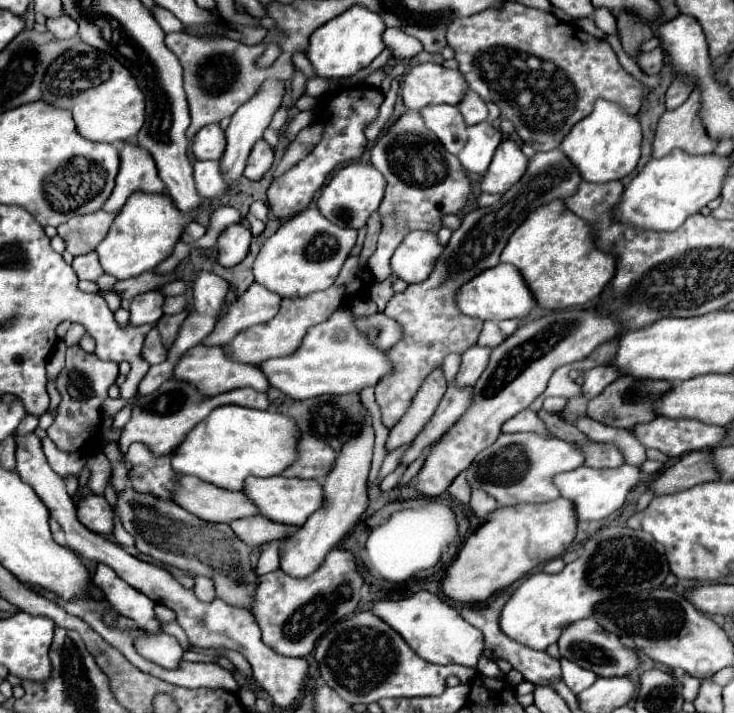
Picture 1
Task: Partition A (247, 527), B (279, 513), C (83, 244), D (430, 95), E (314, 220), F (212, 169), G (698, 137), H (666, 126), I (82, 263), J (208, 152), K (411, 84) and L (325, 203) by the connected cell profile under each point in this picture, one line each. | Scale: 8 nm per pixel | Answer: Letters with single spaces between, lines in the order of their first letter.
A
B
C
D K
E
F
G H
I
J
L

